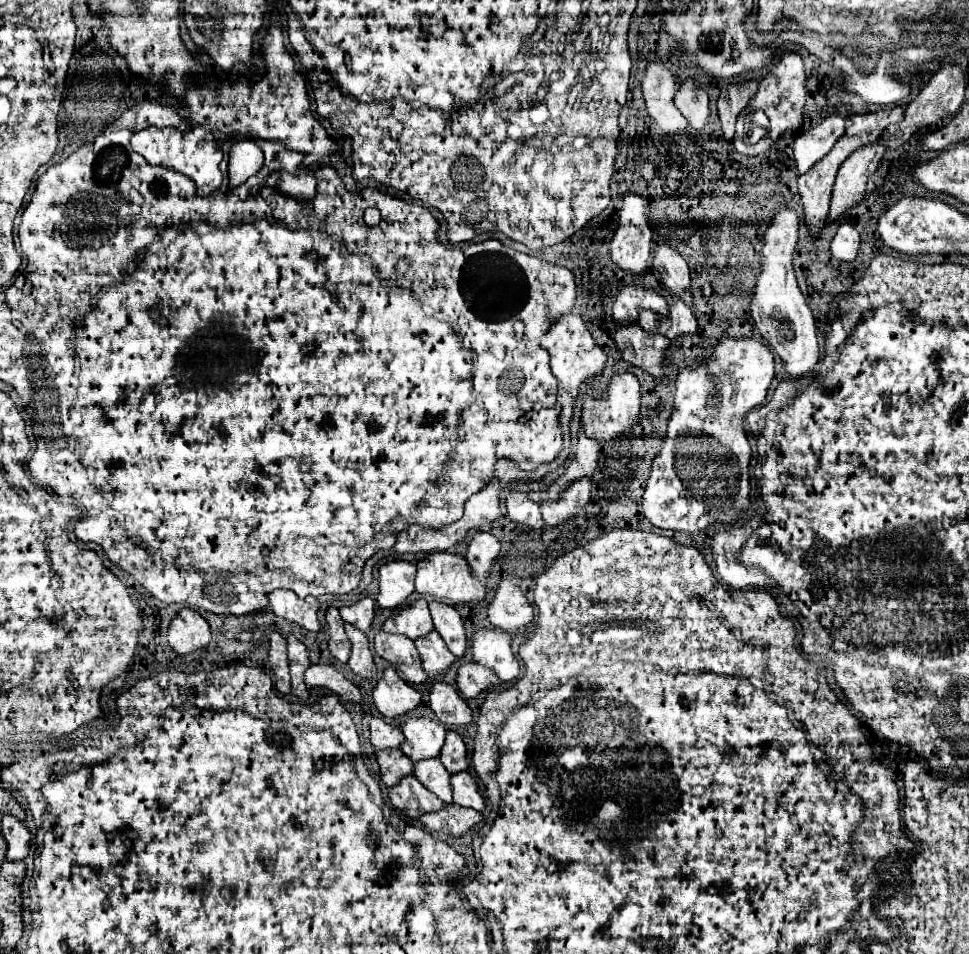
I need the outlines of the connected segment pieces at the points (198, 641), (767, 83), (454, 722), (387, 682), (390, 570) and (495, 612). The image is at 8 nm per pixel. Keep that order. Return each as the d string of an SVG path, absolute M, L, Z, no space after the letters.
M182 609L168 629L168 643L178 653L192 653L210 643L208 621L194 609Z
M788 53L784 55L778 63L774 63L772 71L768 73L766 79L760 81L758 85L758 93L752 101L752 107L754 109L762 109L768 117L770 117L770 133L754 147L750 147L748 151L744 151L746 155L754 157L754 155L760 155L760 153L766 153L786 131L796 131L800 129L802 125L802 109L804 109L804 103L806 103L806 75L804 75L804 63L798 55L794 53Z
M436 681L428 695L428 705L436 719L450 727L464 727L472 721L472 709L468 703L446 683Z
M392 667L386 669L378 679L372 695L376 709L388 719L404 717L420 703L420 693L412 685L408 685Z
M390 561L380 567L380 595L376 599L382 609L400 607L414 593L416 565L408 561Z
M500 581L494 591L494 599L488 605L490 623L504 633L518 633L532 625L534 607L524 593L510 581Z

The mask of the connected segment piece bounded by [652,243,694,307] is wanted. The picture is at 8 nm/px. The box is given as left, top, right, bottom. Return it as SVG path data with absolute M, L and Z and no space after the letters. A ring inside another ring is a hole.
M662 243L656 249L652 267L660 275L660 281L670 291L670 295L678 295L680 301L684 301L688 307L694 305L690 291L690 269L682 255L676 253L676 249L672 249L672 245Z

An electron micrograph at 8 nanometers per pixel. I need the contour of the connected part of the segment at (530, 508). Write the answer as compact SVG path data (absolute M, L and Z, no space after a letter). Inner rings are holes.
M522 491L508 493L506 509L508 509L508 517L516 525L524 525L528 529L544 529L546 527L546 523L542 521L540 505L530 501L530 497L526 493L522 493Z

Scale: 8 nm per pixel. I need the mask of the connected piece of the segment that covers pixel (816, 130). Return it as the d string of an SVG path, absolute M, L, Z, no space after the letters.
M828 117L818 125L810 127L808 131L798 131L794 139L794 161L798 175L806 173L814 163L818 163L842 137L844 133L844 119L842 117Z

